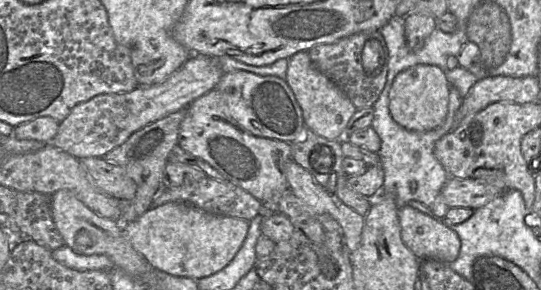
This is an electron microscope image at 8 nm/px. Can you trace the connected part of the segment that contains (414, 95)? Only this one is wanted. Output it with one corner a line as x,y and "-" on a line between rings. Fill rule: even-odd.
417,64
400,72
389,91
389,111
394,121
409,131
426,132
439,127
448,112
450,85
445,70

